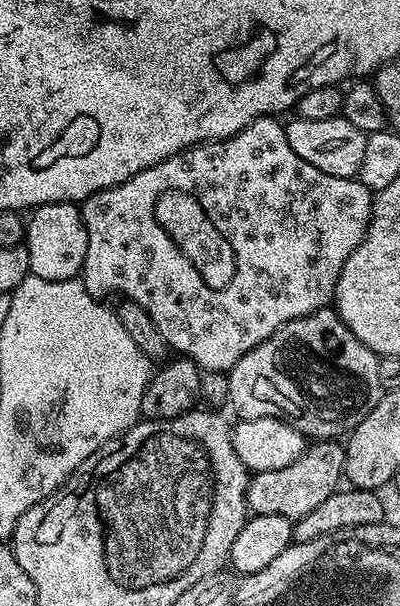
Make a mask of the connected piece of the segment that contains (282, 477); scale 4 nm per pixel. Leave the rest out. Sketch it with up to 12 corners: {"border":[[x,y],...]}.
{"border":[[338,439],[312,443],[289,466],[256,472],[247,506],[294,522],[340,487]]}

